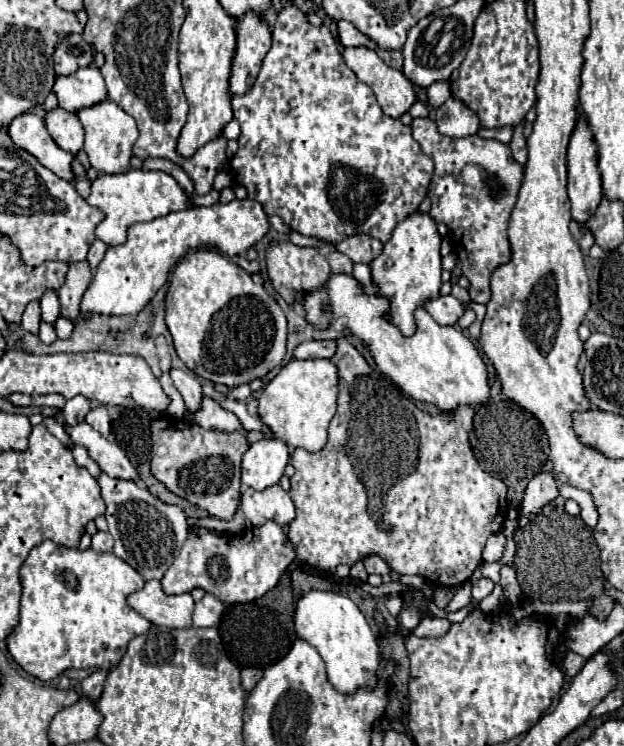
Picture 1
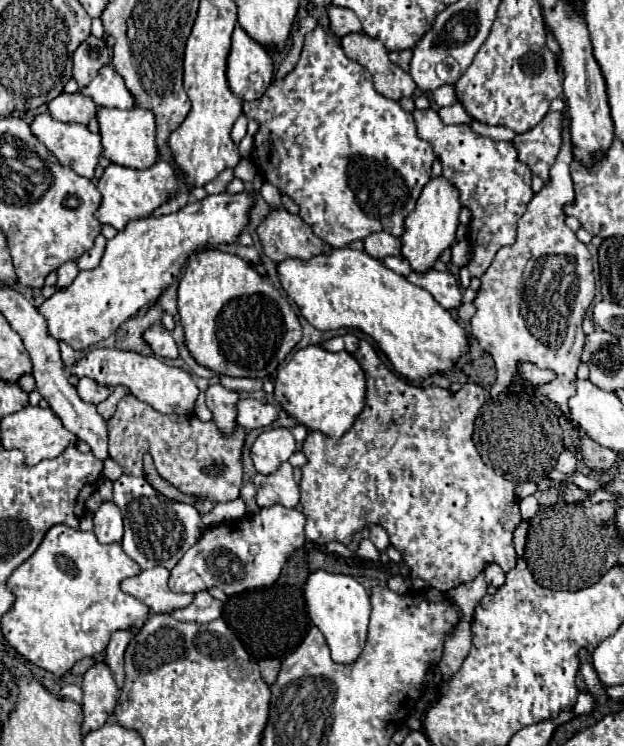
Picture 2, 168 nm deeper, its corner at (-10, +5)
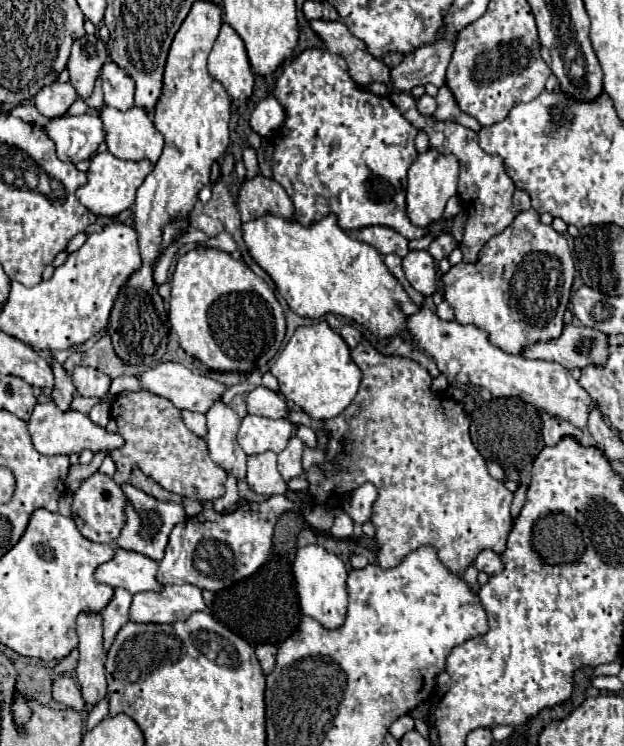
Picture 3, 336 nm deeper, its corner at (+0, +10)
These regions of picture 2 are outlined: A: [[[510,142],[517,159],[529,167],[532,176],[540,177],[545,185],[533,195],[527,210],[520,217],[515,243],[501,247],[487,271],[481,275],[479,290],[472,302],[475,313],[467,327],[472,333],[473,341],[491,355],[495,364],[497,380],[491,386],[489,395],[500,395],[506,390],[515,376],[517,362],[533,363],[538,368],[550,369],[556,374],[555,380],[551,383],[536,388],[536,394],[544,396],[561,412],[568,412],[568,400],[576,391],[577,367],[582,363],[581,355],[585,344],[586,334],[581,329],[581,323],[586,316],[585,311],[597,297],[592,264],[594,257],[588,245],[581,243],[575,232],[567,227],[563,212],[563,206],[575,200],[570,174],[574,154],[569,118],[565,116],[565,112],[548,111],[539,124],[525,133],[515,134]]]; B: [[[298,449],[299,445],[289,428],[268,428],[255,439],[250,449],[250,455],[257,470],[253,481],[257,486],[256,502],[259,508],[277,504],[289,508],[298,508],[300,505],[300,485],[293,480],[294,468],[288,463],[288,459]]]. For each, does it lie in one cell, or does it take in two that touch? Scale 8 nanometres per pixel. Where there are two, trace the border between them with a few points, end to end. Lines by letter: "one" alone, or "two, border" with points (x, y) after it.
A: two, border (564, 115), (562, 145), (550, 167), (550, 179), (545, 184)
B: two, border (287, 462), (284, 461), (268, 474), (257, 472)

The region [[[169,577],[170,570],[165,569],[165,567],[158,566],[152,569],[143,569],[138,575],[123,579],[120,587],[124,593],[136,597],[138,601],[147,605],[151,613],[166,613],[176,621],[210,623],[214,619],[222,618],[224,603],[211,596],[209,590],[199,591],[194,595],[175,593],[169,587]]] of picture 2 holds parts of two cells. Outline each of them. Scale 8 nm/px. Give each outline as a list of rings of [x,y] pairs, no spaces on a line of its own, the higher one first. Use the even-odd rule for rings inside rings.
[[[165,567],[143,569],[138,575],[123,579],[120,587],[124,593],[147,605],[151,613],[169,614],[175,609],[188,607],[194,596],[171,590],[168,584],[169,577],[170,570]]]
[[[209,590],[199,591],[193,596],[188,607],[169,612],[176,621],[210,623],[214,619],[222,618],[224,603],[209,594]]]

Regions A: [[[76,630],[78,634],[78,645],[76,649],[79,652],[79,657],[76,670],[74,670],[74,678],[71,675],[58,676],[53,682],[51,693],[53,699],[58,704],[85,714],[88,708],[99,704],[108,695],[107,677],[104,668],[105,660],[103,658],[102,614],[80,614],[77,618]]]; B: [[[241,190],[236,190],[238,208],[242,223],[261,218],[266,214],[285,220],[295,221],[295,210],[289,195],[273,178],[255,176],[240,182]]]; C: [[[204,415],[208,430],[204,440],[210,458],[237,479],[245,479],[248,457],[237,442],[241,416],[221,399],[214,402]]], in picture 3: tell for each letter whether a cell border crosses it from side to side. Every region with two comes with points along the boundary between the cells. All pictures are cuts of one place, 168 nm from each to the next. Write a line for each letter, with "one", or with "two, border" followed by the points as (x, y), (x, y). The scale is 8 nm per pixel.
A: two, border (74, 677), (80, 696), (87, 708)
B: one
C: one

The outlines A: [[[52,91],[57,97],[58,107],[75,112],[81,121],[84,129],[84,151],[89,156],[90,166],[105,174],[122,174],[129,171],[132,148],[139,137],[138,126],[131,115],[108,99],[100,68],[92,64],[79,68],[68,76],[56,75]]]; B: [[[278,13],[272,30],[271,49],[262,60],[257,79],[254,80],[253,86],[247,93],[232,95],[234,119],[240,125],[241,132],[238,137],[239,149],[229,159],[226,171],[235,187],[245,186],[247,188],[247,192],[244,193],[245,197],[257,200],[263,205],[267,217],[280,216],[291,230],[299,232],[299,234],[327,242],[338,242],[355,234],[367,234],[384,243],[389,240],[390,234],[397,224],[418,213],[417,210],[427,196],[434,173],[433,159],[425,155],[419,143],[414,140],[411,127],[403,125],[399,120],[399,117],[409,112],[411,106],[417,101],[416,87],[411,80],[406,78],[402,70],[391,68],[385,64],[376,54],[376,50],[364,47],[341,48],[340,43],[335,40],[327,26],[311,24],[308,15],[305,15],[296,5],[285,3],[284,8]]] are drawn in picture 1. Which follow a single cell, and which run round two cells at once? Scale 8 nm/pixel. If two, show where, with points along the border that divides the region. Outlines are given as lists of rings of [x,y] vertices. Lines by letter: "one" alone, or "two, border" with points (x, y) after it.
A: two, border (107, 99), (105, 98), (92, 105), (81, 107), (76, 113)
B: two, border (342, 48), (344, 62), (370, 89), (382, 111), (398, 119)

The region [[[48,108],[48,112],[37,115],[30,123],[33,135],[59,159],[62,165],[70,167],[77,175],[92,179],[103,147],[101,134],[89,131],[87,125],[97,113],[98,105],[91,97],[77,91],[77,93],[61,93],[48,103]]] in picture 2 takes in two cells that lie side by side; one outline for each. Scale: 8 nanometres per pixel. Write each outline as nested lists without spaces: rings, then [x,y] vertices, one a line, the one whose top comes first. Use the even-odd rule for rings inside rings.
[[[80,91],[77,93],[61,93],[48,103],[49,114],[55,121],[63,123],[82,123],[88,125],[89,120],[98,111],[98,105]]]
[[[49,112],[37,115],[34,121],[30,123],[30,128],[33,135],[59,159],[62,165],[70,167],[77,175],[81,175],[86,179],[92,179],[94,177],[93,172],[98,166],[97,163],[99,163],[103,152],[102,137],[99,132],[93,133],[89,131],[89,127],[82,123],[55,121]]]

